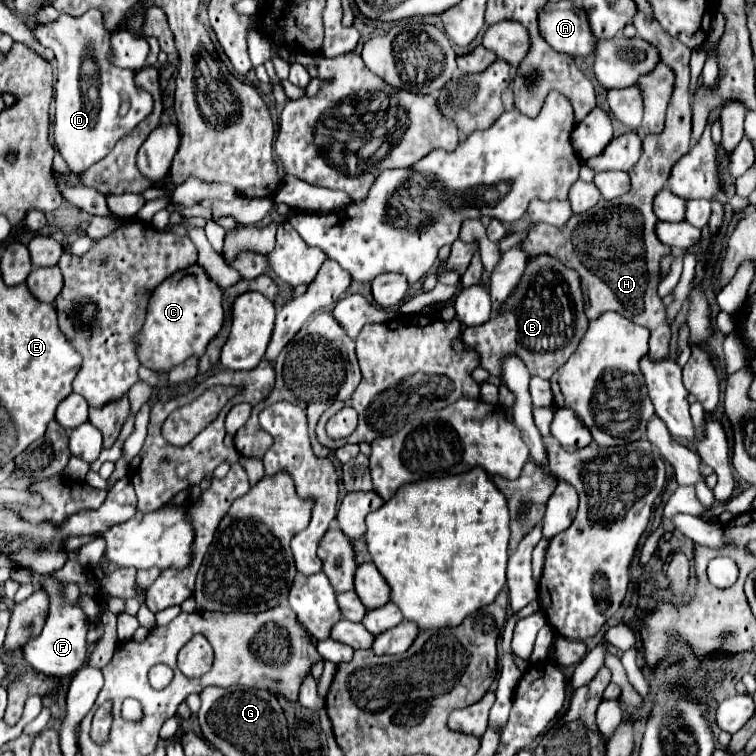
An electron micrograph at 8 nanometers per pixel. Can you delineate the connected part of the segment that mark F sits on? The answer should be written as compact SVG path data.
M48 575L42 577L42 587L50 595L50 615L44 625L44 631L36 637L30 639L22 649L24 661L38 673L50 675L50 677L68 677L76 669L84 665L86 659L86 633L88 633L88 617L82 613L82 609L76 605L76 599L80 595L76 585L56 585Z

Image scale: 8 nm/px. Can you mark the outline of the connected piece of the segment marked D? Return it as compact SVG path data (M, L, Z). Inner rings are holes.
M90 9L82 17L62 13L56 21L36 23L34 37L44 47L52 49L58 61L54 149L74 173L82 173L92 163L106 157L120 137L132 133L132 129L152 113L154 99L148 91L136 85L136 71L120 69L112 63L110 33L104 29L102 13L98 9ZM86 57L92 57L96 65L96 75L90 79L82 73ZM122 109L124 117L120 115Z

